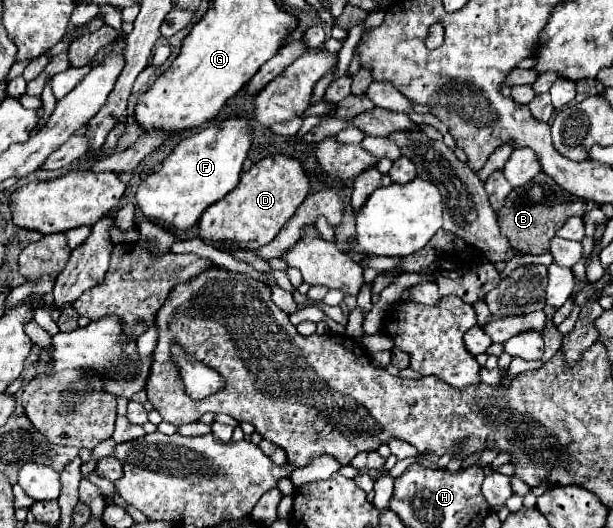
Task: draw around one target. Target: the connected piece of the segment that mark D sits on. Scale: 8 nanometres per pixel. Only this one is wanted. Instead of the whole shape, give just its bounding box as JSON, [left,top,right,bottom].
[198,154,310,250]

